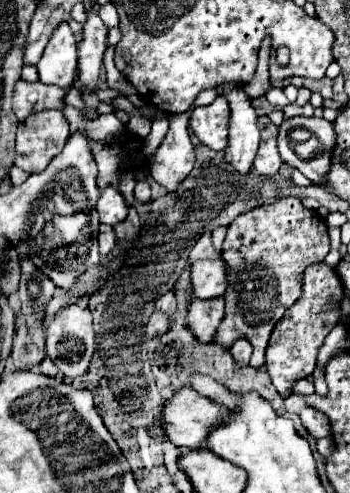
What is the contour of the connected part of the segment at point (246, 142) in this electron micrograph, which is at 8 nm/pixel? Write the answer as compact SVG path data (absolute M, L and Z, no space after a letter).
M234 89L232 95L224 95L230 103L230 143L224 159L240 173L248 175L258 151L260 131L256 127L258 115L250 97L242 89Z

